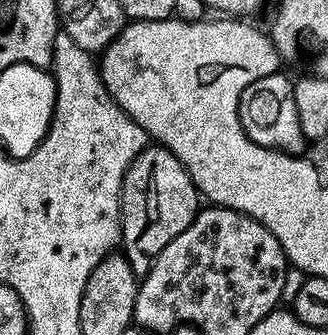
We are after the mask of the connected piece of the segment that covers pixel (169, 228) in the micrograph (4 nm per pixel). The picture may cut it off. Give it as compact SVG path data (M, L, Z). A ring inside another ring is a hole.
M146 146L129 165L121 188L121 247L139 277L150 270L163 247L190 225L200 207L200 193L179 159L169 149Z

